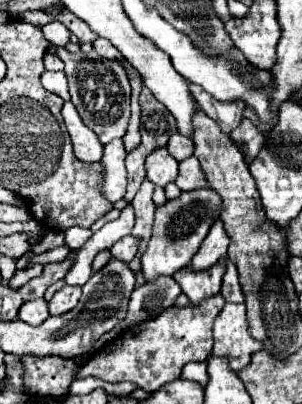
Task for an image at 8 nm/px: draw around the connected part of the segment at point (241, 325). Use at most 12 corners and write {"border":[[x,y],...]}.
{"border":[[226,304],[214,320],[212,356],[234,372],[262,348],[248,334],[244,304]]}

